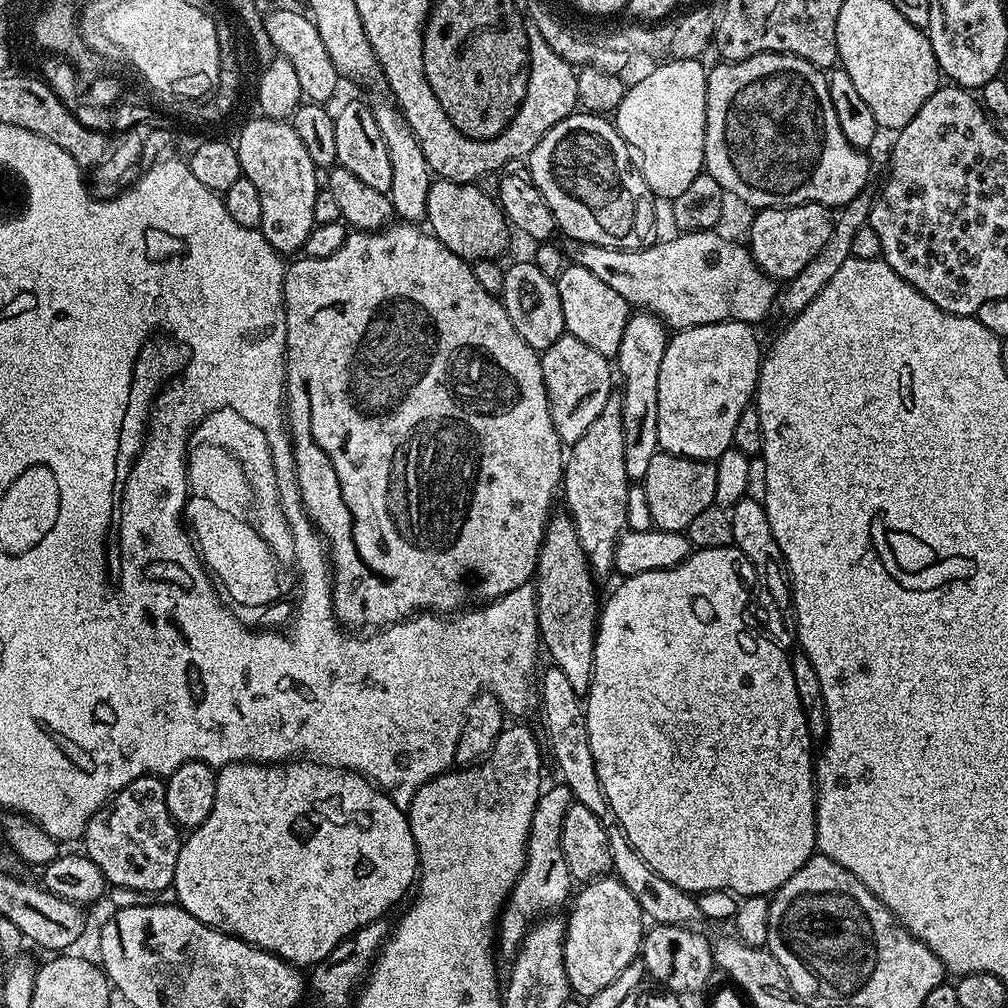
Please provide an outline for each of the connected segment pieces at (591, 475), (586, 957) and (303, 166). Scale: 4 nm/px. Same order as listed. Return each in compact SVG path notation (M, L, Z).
M613 394L606 402L602 414L590 425L590 430L578 438L566 452L564 461L564 479L562 481L562 500L568 503L567 515L574 522L574 530L578 534L578 542L586 554L588 564L597 577L604 576L614 568L614 550L618 538L626 531L626 498L630 481L626 474L626 458L622 450L622 406L620 396Z
M609 874L599 880L589 880L581 888L584 889L580 893L575 893L576 901L575 896L571 901L573 912L566 916L564 965L569 989L577 997L587 998L610 986L610 982L614 982L614 978L618 978L618 974L622 974L622 970L626 970L626 966L640 956L640 944L644 940L646 924L638 902L634 902L634 894L630 894L630 890L626 890L626 886L616 879L615 875Z
M255 119L241 130L240 140L235 141L235 146L241 173L254 182L258 199L262 202L262 222L258 230L274 251L281 254L299 253L306 238L310 238L310 230L317 225L314 198L318 191L318 169L310 154L306 154L306 146L302 146L302 138L298 138L291 123Z

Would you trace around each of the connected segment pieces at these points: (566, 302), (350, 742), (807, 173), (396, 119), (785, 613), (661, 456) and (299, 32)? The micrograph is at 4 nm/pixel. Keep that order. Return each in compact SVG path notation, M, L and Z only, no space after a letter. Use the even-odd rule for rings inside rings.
M569 263L556 279L558 298L562 302L564 330L567 335L586 342L590 350L609 358L615 357L622 346L622 334L626 334L626 322L630 315L630 305L613 287L606 286L597 275L582 266Z
M292 504L292 512L288 512L288 520L292 520L292 532L296 532L296 552L276 552L276 556L284 556L284 572L292 572L292 584L296 584L295 604L300 607L300 620L296 620L296 632L292 632L292 640L284 640L286 644L300 644L300 652L292 652L292 668L308 668L308 676L300 676L298 691L300 697L300 709L298 709L298 734L292 738L292 748L288 751L289 757L296 758L303 754L308 758L333 766L339 766L349 772L359 772L361 776L367 776L377 788L387 792L388 796L396 804L407 806L414 798L420 787L430 782L436 776L443 776L453 767L458 746L458 731L453 726L463 724L464 717L468 714L468 708L472 701L481 694L491 694L500 701L500 707L509 717L520 716L528 712L538 700L538 668L536 659L542 656L542 641L540 627L536 621L536 589L531 583L518 586L518 590L510 590L510 594L499 596L496 600L481 603L473 612L460 610L445 618L440 614L417 614L401 620L398 624L390 624L387 628L368 634L363 640L363 635L353 634L351 631L342 630L332 609L332 580L330 573L330 557L326 551L326 545L316 530L307 512L301 504ZM308 588L316 588L316 604L308 604Z
M763 52L757 56L751 56L745 60L738 60L735 62L720 62L717 63L717 68L714 67L709 71L708 74L708 93L706 94L706 138L704 139L704 166L707 175L714 178L714 182L718 182L718 186L722 186L725 193L729 197L737 196L744 204L749 204L752 210L759 210L762 208L787 208L794 204L822 204L829 210L839 210L844 205L851 202L854 197L860 195L861 192L865 191L869 187L868 185L868 160L861 149L855 148L850 142L846 142L846 134L842 134L842 129L838 126L838 117L834 114L834 102L830 102L830 90L828 89L828 78L827 75L821 69L815 68L810 62L806 62L802 58L797 56L791 56L785 52Z
M386 102L374 104L371 109L378 130L381 131L383 141L386 142L387 154L390 157L391 190L389 196L392 210L399 221L418 224L427 217L426 198L429 196L432 171L404 116L393 103Z
M743 498L731 505L732 544L746 554L756 571L756 584L760 588L760 608L764 611L764 628L767 639L775 640L788 650L797 643L796 610L792 607L792 581L784 563L784 555L778 546L778 538L770 530L766 510L759 499Z
M656 452L642 481L646 502L650 502L652 523L663 532L684 532L694 514L713 507L715 498L715 463L707 460L687 460L669 452Z
M276 8L264 16L264 24L275 51L285 56L298 73L300 95L305 101L313 104L327 105L328 99L336 92L336 87L342 83L342 77L337 72L334 62L330 62L330 54L326 54L326 46L322 43L316 24L303 11L295 12L292 8Z

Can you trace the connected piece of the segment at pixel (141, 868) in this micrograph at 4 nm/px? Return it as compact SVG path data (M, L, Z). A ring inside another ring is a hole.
M143 776L127 784L107 804L103 804L90 818L82 837L83 851L102 870L105 881L116 888L129 888L132 892L164 892L173 887L172 879L178 866L182 843L181 829L172 821L166 806L165 781L159 776Z

